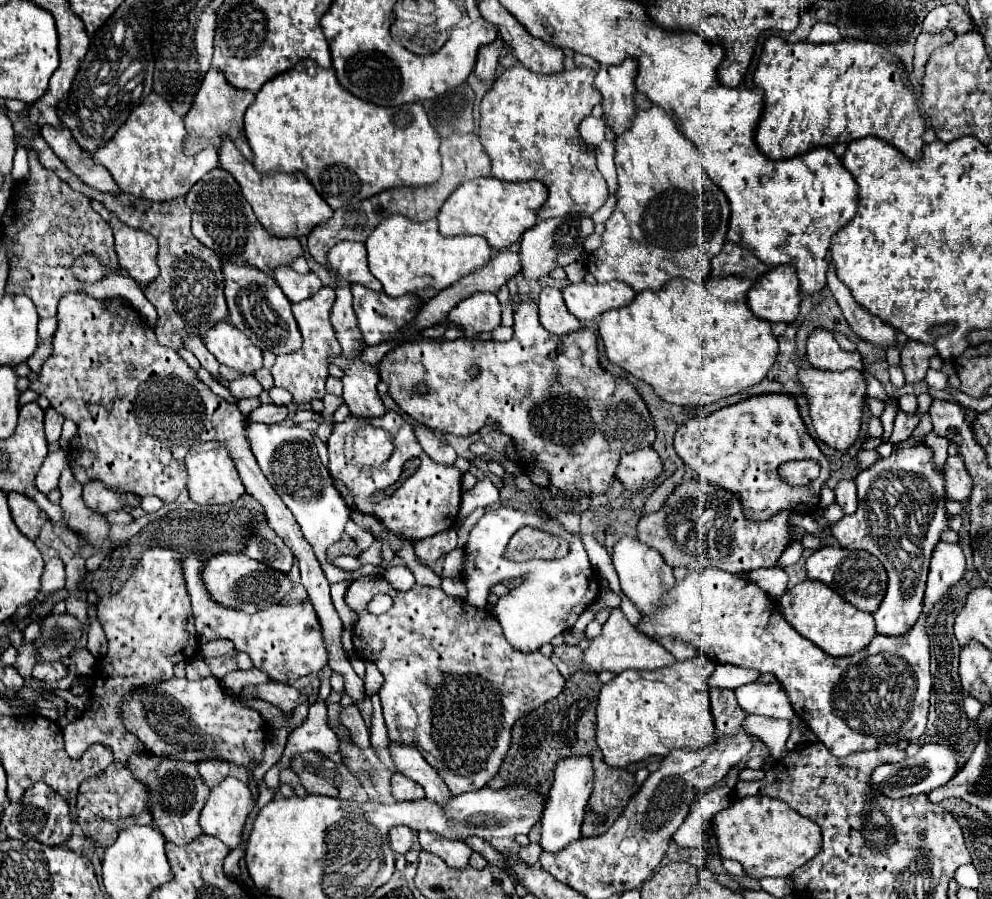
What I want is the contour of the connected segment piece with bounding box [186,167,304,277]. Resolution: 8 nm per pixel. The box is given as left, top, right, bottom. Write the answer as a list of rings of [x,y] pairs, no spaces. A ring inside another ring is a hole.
[[[220,167],[206,173],[190,189],[190,193],[186,195],[186,205],[192,209],[194,237],[206,247],[210,247],[224,261],[230,261],[236,265],[250,265],[272,277],[278,267],[290,265],[296,257],[304,255],[304,249],[296,237],[278,239],[262,229],[250,203],[242,197],[240,185],[236,183],[236,179]]]

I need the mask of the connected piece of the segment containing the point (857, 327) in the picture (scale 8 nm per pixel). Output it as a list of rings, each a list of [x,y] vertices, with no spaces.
[[[830,267],[830,271],[828,271],[828,287],[830,287],[834,299],[838,301],[846,323],[858,335],[858,339],[872,343],[872,345],[878,345],[878,347],[884,347],[884,349],[898,345],[896,331],[890,325],[882,323],[880,319],[874,319],[874,315],[866,313],[862,307],[858,307],[858,303],[850,295],[850,289],[846,289],[838,281],[834,267]]]

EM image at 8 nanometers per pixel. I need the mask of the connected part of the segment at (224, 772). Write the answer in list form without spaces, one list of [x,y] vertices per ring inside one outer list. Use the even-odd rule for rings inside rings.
[[[200,761],[198,763],[198,773],[202,775],[202,781],[212,789],[216,787],[222,779],[228,777],[230,765],[224,761]]]

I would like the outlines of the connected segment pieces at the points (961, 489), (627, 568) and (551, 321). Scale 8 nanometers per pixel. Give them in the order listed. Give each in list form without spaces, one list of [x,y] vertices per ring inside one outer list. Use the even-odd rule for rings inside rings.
[[[960,455],[948,457],[946,469],[944,469],[944,479],[946,479],[946,497],[950,501],[964,503],[970,497],[972,479],[966,473],[966,467],[964,467]]]
[[[622,537],[614,545],[612,561],[614,561],[616,573],[620,577],[622,593],[636,605],[636,609],[642,615],[646,615],[646,611],[654,611],[654,603],[658,603],[658,599],[662,599],[662,595],[666,595],[666,591],[670,591],[670,587],[674,587],[674,583],[676,583],[676,579],[672,575],[672,567],[664,563],[662,555],[656,549],[650,549],[648,545],[640,543],[634,537]]]
[[[554,287],[542,289],[540,299],[538,299],[538,309],[540,309],[542,327],[550,331],[552,335],[562,337],[580,329],[580,321],[564,305],[562,291]]]

